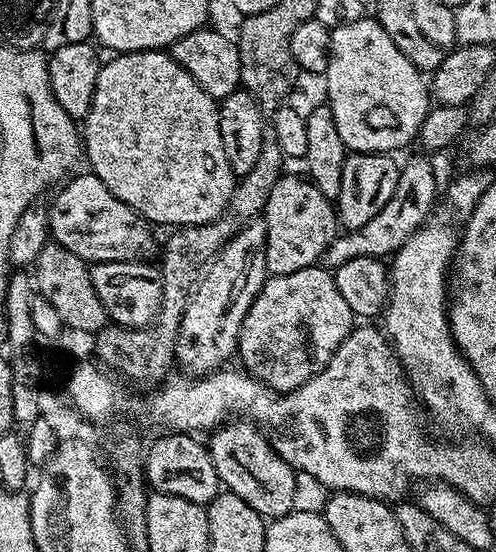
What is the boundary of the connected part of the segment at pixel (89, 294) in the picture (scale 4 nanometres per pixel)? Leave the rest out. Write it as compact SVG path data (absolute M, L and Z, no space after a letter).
M55 242L42 246L42 254L38 254L34 265L34 287L39 299L54 306L61 325L65 329L70 328L73 333L80 330L98 333L110 324L108 311L98 298L98 290L94 290L92 269L88 261L66 250L66 246Z

